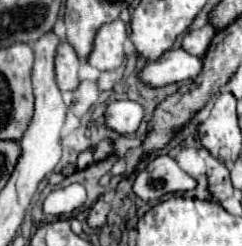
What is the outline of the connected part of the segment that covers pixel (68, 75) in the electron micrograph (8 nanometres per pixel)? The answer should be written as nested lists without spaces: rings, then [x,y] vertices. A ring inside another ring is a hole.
[[[62,40],[58,44],[58,54],[54,58],[54,72],[56,72],[56,84],[62,92],[70,92],[78,86],[78,66],[80,58],[76,56],[74,48]]]

